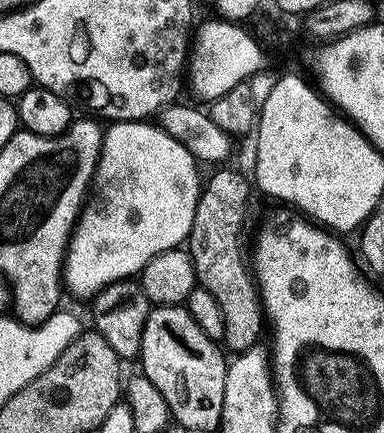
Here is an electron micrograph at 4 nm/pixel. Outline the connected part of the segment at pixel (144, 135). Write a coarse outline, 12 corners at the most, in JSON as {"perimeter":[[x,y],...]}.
{"perimeter":[[159,124],[104,141],[67,248],[95,299],[191,236],[200,163]]}

